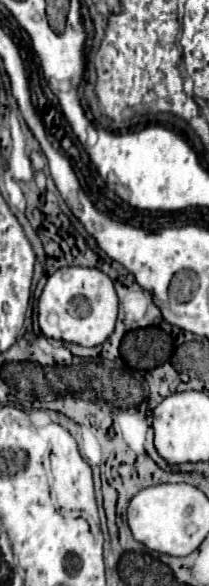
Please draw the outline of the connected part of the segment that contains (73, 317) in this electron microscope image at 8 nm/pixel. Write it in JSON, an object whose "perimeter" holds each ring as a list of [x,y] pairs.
{"perimeter":[[[65,266],[49,276],[43,294],[39,296],[39,328],[43,336],[79,344],[99,346],[115,330],[117,292],[107,274],[97,268]]]}

